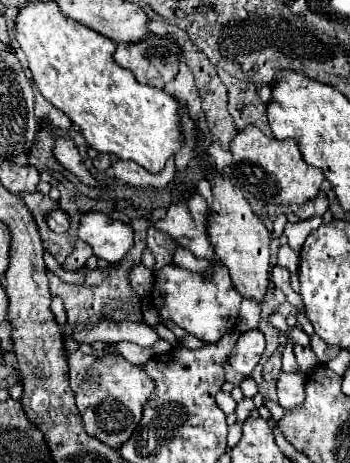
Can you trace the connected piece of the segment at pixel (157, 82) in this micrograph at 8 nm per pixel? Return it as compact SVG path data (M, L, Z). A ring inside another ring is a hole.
M147 34L141 42L117 44L113 60L131 70L141 84L163 88L179 72L179 58L183 50L165 34ZM175 44L175 52L167 46Z

